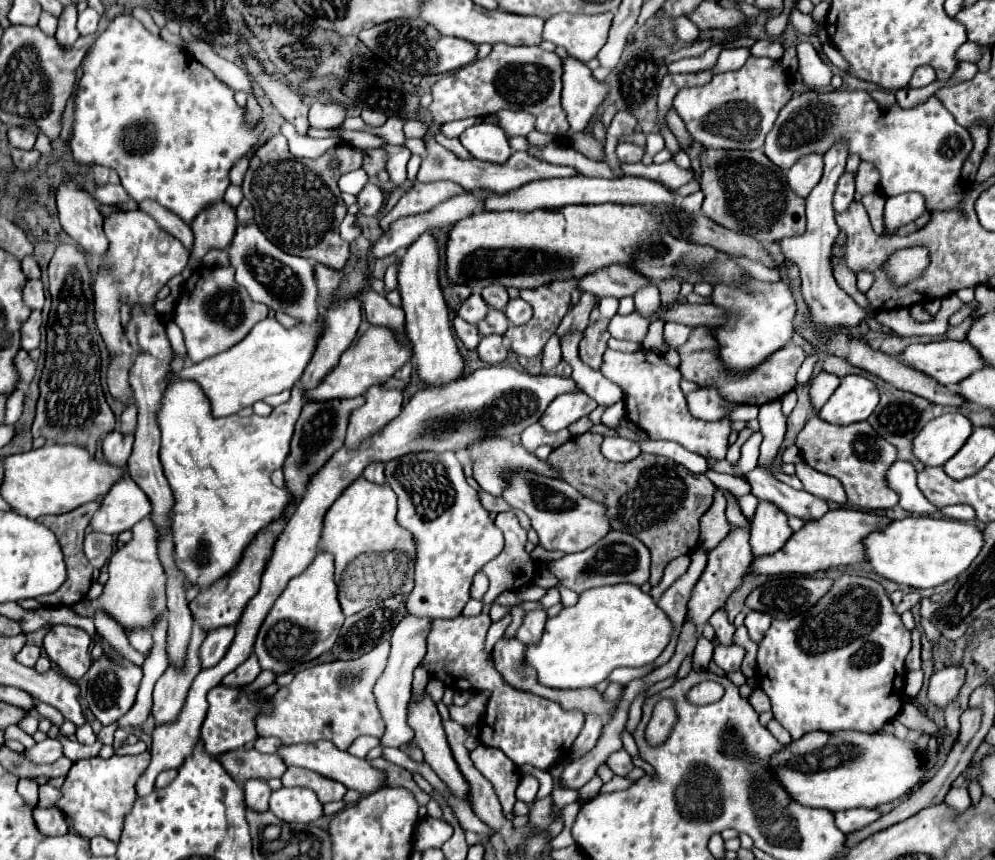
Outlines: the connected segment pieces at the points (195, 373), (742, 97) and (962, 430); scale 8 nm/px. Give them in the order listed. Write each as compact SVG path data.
M265 318L259 324L255 324L255 328L249 332L249 336L243 342L235 344L227 352L221 352L219 356L207 358L207 360L199 362L199 364L185 366L181 372L177 372L173 376L181 378L181 380L185 378L185 380L197 382L201 386L201 390L205 392L205 396L209 398L209 402L211 402L211 414L215 418L225 418L225 416L237 414L239 410L253 406L255 402L263 400L265 396L279 394L279 392L291 390L295 386L295 382L301 378L307 362L311 360L311 354L315 350L315 340L319 336L319 326L321 326L321 318L317 322L313 322L313 324L297 324L295 328L287 330L275 318Z
M749 56L737 72L717 74L703 86L681 88L673 98L673 108L699 144L709 148L755 150L763 148L765 136L771 132L779 110L791 96L793 92L787 88L787 72L781 68L779 60Z
M959 412L933 418L913 440L913 454L925 466L943 466L953 458L973 432L973 424Z

